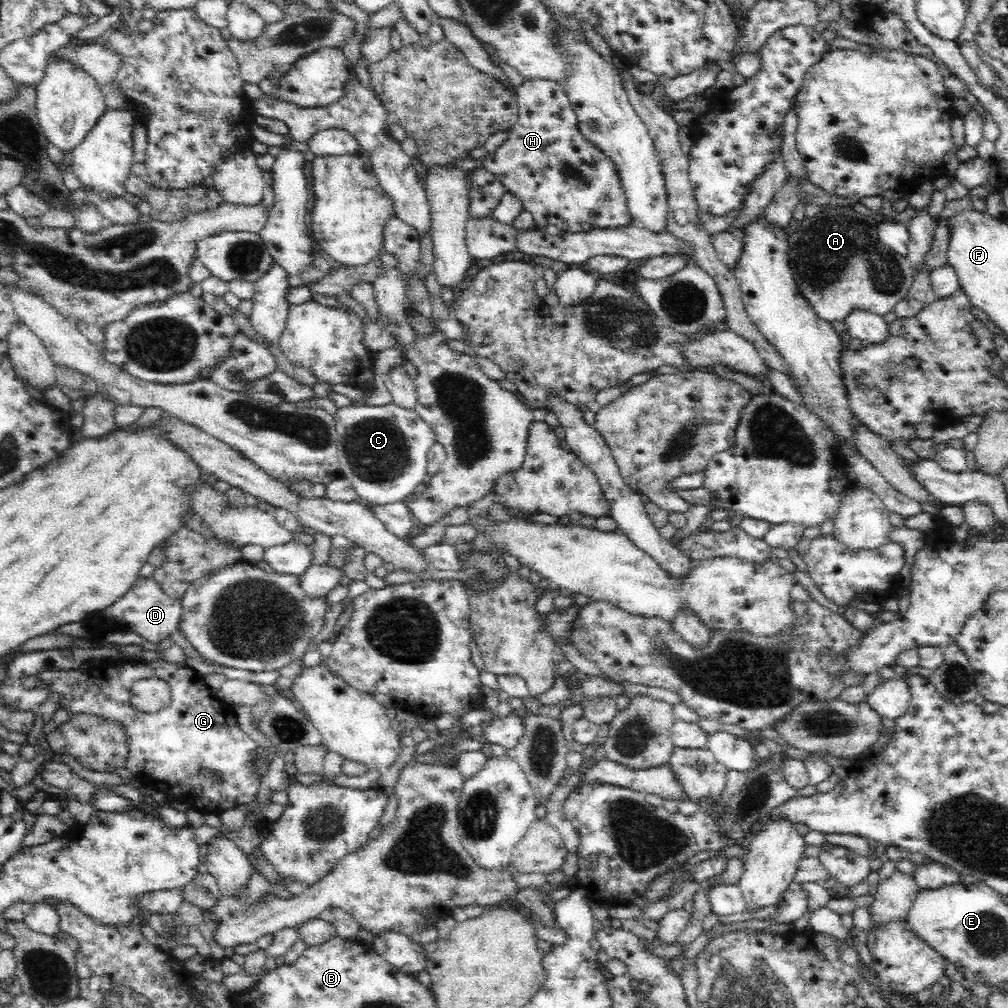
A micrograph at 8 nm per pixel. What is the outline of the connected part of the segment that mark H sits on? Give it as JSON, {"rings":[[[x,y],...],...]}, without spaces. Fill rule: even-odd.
{"rings":[[[524,77],[524,82],[514,91],[518,120],[507,130],[502,146],[484,158],[483,169],[491,172],[505,186],[507,192],[532,213],[535,226],[541,229],[552,224],[566,233],[587,233],[594,229],[617,229],[634,224],[616,163],[602,151],[601,146],[590,142],[582,134],[577,114],[574,113],[563,84],[540,77]]]}

